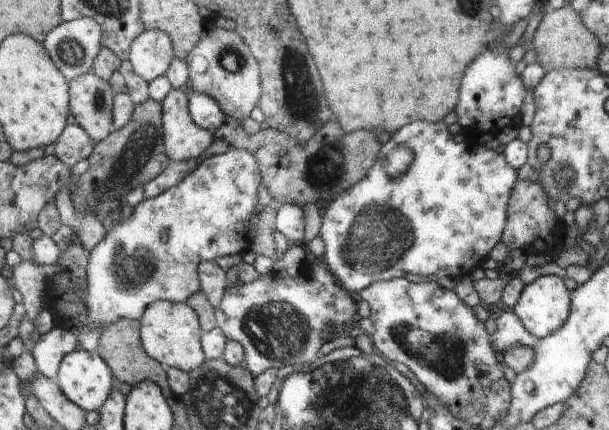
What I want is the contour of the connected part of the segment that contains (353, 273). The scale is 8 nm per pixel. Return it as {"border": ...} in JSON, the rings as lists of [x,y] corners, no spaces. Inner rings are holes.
{"border":[[[443,121],[437,123],[413,122],[407,124],[405,128],[401,128],[401,132],[395,132],[391,135],[391,139],[386,144],[383,144],[379,150],[379,162],[373,164],[367,175],[353,187],[350,187],[346,192],[337,196],[332,204],[326,204],[324,213],[324,224],[321,228],[321,238],[325,245],[325,253],[322,261],[325,264],[328,272],[333,274],[339,285],[346,291],[353,295],[359,294],[365,288],[372,286],[374,283],[389,281],[392,279],[399,279],[407,277],[408,274],[417,274],[417,277],[433,276],[434,278],[449,277],[453,280],[467,278],[471,273],[471,268],[475,268],[479,264],[479,260],[487,258],[489,252],[493,250],[493,246],[499,242],[501,234],[503,234],[506,224],[507,208],[511,197],[511,190],[518,182],[518,172],[513,170],[512,166],[505,162],[504,154],[497,154],[497,151],[487,150],[485,144],[477,146],[467,146],[465,142],[453,142],[447,126]],[[400,143],[405,143],[406,146],[413,152],[413,161],[409,169],[400,176],[389,177],[383,169],[384,157]]]}

